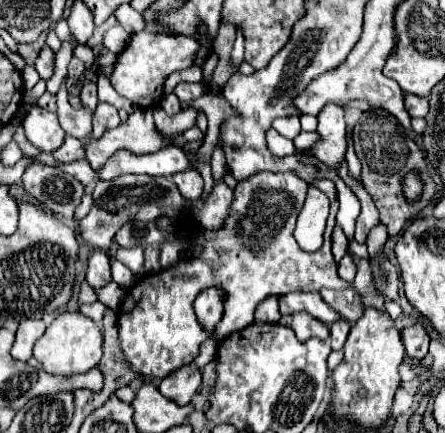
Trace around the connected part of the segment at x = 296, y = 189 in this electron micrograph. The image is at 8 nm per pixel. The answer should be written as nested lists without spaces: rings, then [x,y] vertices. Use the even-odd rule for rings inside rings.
[[[260,173],[250,177],[248,181],[242,181],[234,189],[234,201],[230,209],[230,217],[224,223],[222,231],[204,231],[206,243],[204,251],[198,259],[184,259],[178,265],[172,265],[168,269],[162,269],[160,273],[146,275],[140,279],[124,297],[120,311],[118,311],[118,341],[124,351],[124,357],[130,361],[132,369],[142,373],[142,377],[156,377],[162,379],[170,375],[172,371],[180,369],[182,365],[190,365],[198,355],[198,347],[202,341],[206,341],[206,333],[200,329],[198,319],[194,315],[194,299],[210,289],[210,287],[220,287],[222,297],[224,297],[224,315],[220,325],[216,327],[216,333],[220,337],[228,337],[230,333],[236,333],[244,327],[248,327],[254,321],[254,311],[260,301],[264,301],[268,295],[286,295],[292,291],[320,291],[322,287],[328,289],[346,289],[350,283],[342,281],[336,273],[336,265],[330,253],[330,243],[332,243],[332,231],[336,227],[336,213],[338,213],[338,193],[332,181],[328,179],[316,179],[312,183],[302,181],[296,177],[296,173]],[[308,187],[318,187],[322,193],[328,195],[330,199],[330,215],[324,231],[324,245],[322,249],[314,253],[306,253],[298,247],[294,239],[294,227],[296,227],[296,217],[302,211],[306,191]]]

